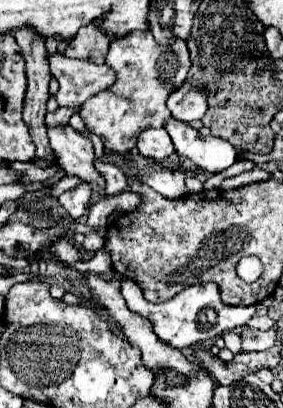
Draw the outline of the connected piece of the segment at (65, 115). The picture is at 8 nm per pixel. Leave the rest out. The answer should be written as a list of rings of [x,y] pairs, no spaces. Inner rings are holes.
[[[57,108],[55,112],[51,112],[51,114],[45,116],[45,126],[47,126],[47,128],[65,126],[65,124],[69,124],[69,118],[71,118],[73,112],[75,112],[75,110],[71,110],[71,108]]]

